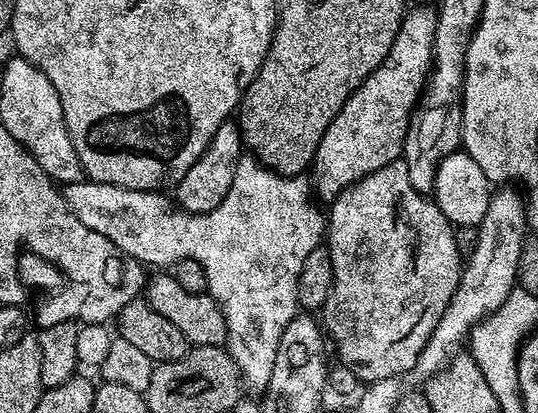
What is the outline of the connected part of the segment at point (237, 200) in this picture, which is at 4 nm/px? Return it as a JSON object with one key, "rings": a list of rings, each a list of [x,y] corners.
{"rings":[[[243,157],[235,169],[235,181],[231,181],[231,189],[227,189],[227,197],[223,197],[223,201],[215,209],[211,209],[207,213],[195,213],[194,215],[190,211],[184,211],[184,209],[177,206],[176,202],[169,200],[168,203],[163,197],[164,194],[155,191],[123,189],[119,185],[107,185],[106,183],[94,183],[92,181],[67,183],[64,184],[63,194],[67,205],[75,213],[75,217],[79,217],[79,221],[83,221],[83,225],[87,225],[87,229],[95,229],[95,233],[103,233],[103,237],[107,237],[107,241],[111,241],[119,249],[123,249],[123,253],[127,253],[131,258],[137,259],[143,265],[154,263],[157,266],[154,268],[165,269],[179,262],[180,259],[199,261],[199,265],[203,265],[203,273],[207,273],[208,294],[212,295],[217,300],[217,304],[223,309],[223,317],[227,321],[225,343],[227,344],[229,355],[239,369],[242,384],[248,390],[250,387],[251,390],[257,391],[257,393],[264,392],[265,386],[271,381],[271,369],[275,366],[275,353],[279,353],[279,340],[283,337],[283,329],[287,329],[289,322],[299,314],[297,306],[299,269],[303,269],[303,261],[307,261],[307,257],[311,254],[311,249],[322,246],[323,236],[327,231],[326,216],[323,214],[322,208],[320,211],[313,204],[314,196],[311,194],[311,183],[308,178],[277,175],[274,171],[269,170],[268,167],[263,166],[256,158]]]}

